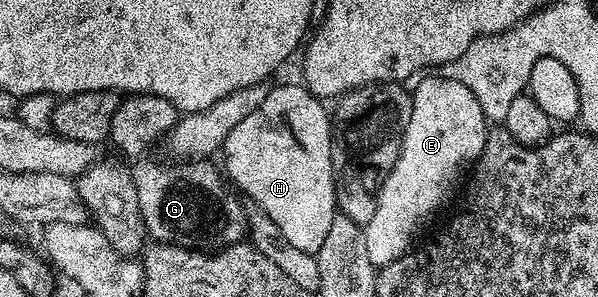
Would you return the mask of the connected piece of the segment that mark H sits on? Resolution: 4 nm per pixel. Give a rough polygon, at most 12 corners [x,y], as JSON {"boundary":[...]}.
{"boundary":[[284,83],[222,148],[237,192],[315,255],[338,214],[329,108]]}

